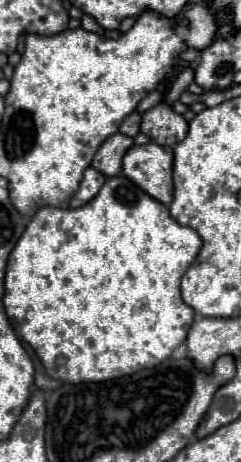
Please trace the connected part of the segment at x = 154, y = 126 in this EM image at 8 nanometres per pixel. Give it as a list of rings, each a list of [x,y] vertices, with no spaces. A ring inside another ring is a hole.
[[[161,101],[147,113],[143,113],[141,133],[149,135],[159,145],[175,145],[187,135],[187,121],[175,113],[167,101]]]

